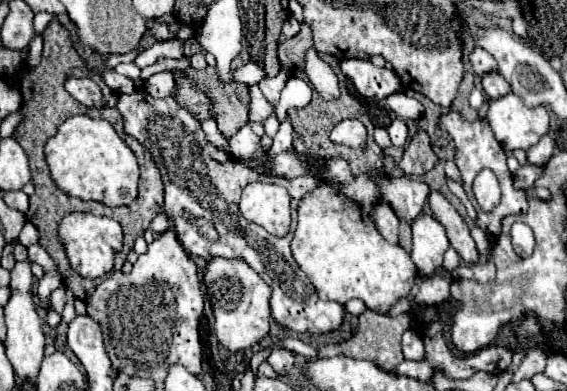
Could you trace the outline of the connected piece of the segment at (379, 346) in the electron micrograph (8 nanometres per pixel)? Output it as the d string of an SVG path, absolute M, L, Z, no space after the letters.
M366 309L360 315L358 327L356 327L356 331L352 333L350 339L340 341L340 343L324 343L324 345L318 345L316 347L316 353L318 353L318 357L350 355L354 359L374 361L378 367L382 367L386 371L392 371L392 369L396 369L404 361L404 355L402 355L402 349L400 349L400 339L402 339L402 333L406 329L410 329L410 317L406 313L402 313L398 317L388 317L388 315L380 315L376 311Z

